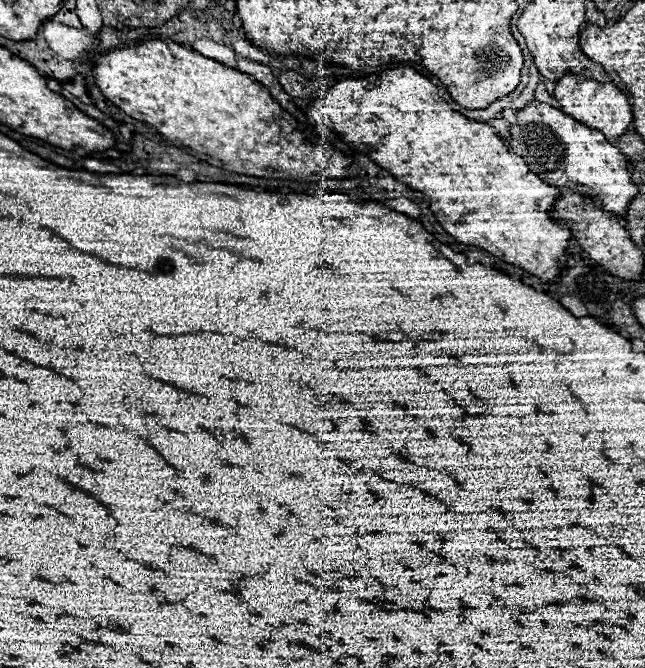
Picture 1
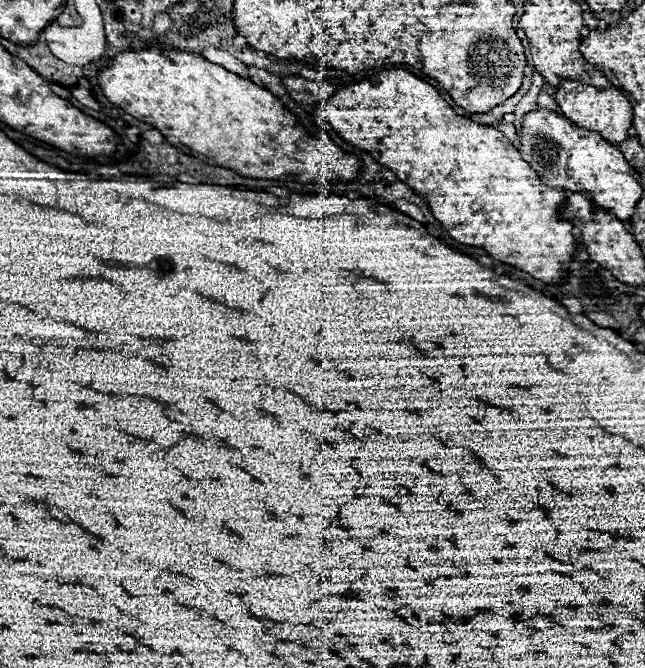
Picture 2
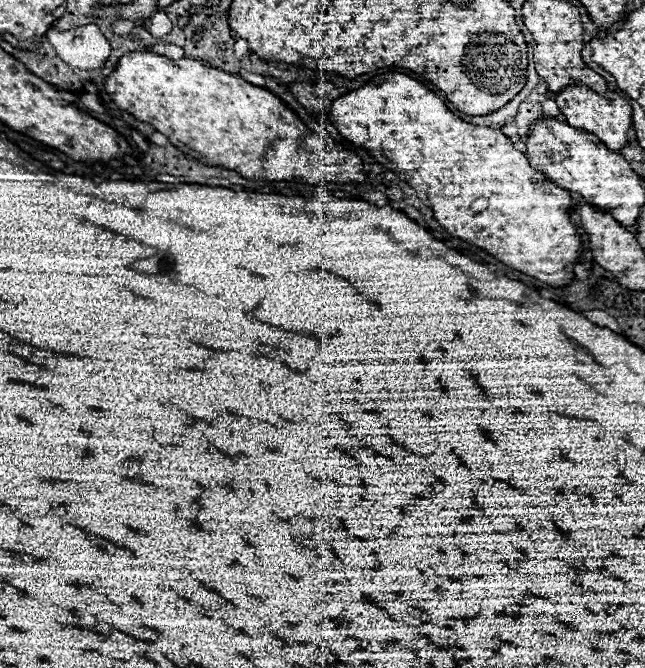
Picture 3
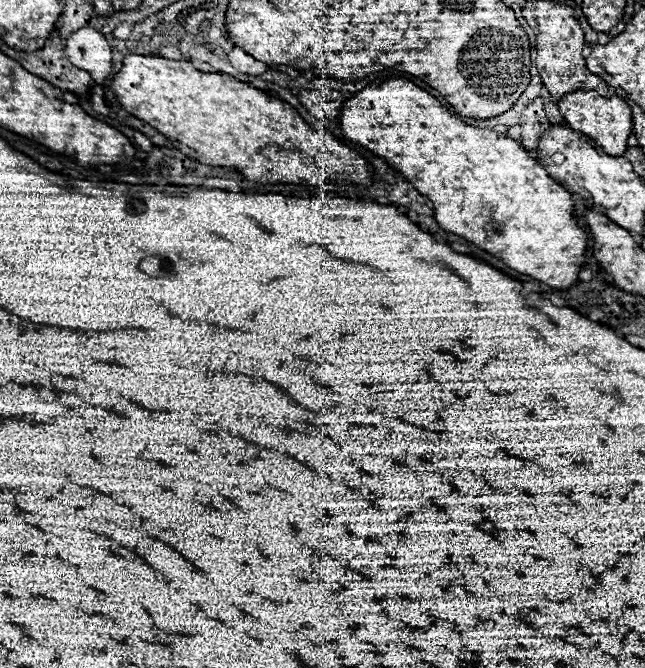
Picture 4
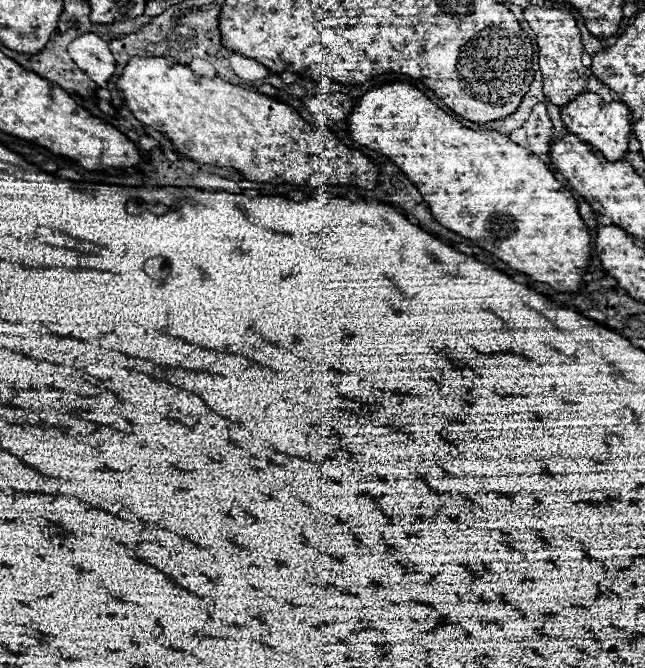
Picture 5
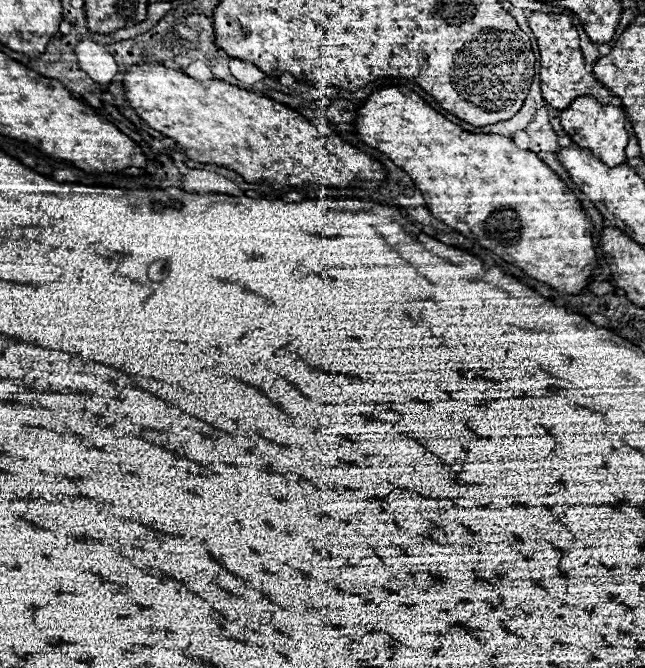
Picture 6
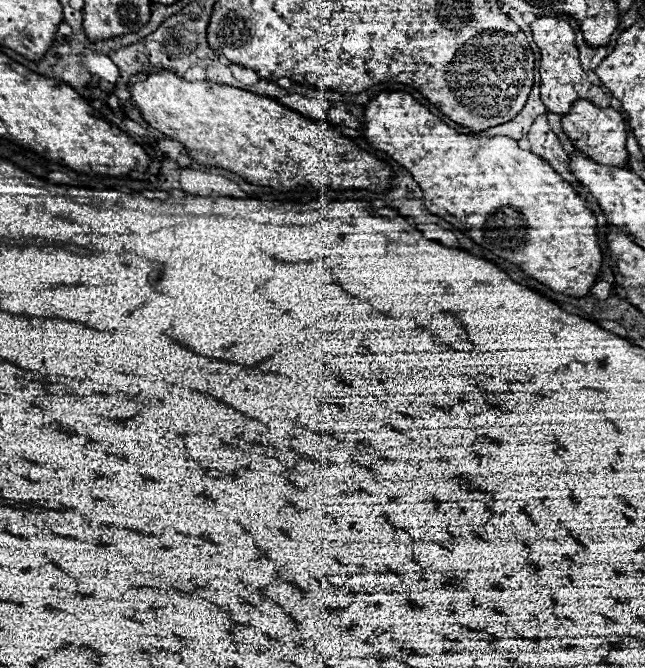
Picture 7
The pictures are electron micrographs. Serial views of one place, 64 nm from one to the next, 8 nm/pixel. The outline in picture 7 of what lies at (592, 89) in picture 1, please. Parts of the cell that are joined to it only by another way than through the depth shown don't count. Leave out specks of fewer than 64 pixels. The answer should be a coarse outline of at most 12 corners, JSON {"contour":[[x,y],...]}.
{"contour":[[572,104],[562,130],[588,158],[626,166],[626,122],[614,108]]}

